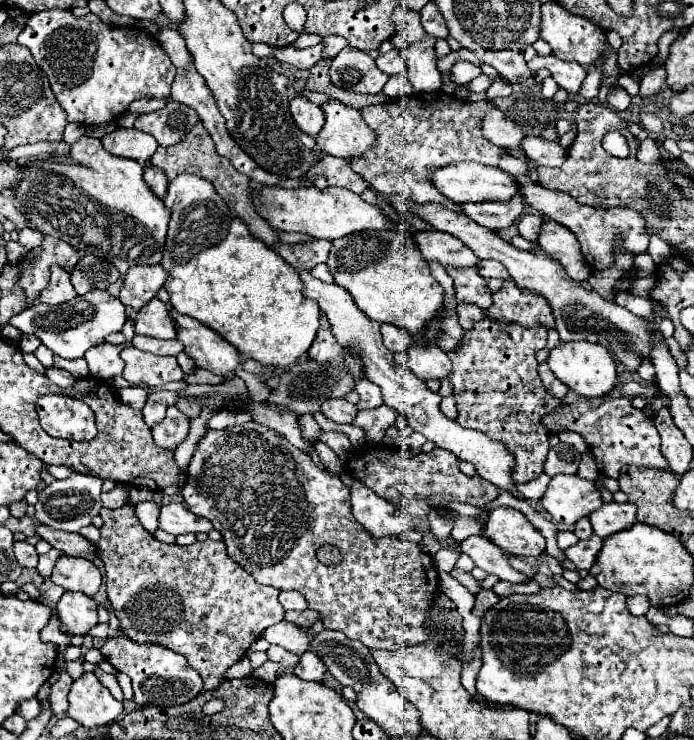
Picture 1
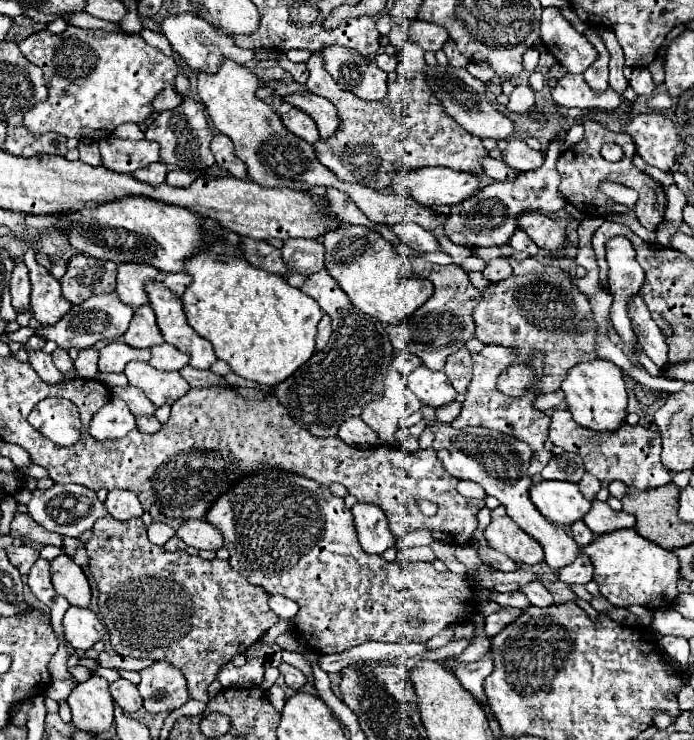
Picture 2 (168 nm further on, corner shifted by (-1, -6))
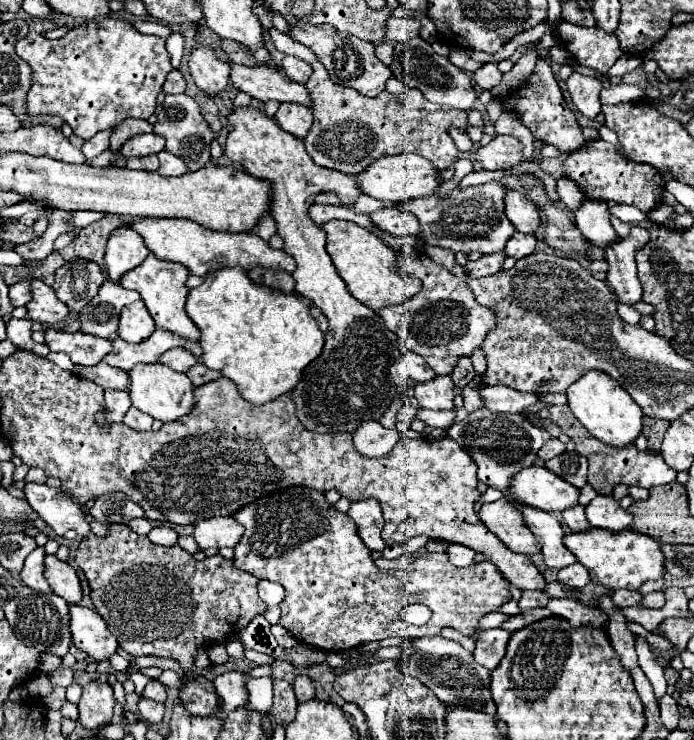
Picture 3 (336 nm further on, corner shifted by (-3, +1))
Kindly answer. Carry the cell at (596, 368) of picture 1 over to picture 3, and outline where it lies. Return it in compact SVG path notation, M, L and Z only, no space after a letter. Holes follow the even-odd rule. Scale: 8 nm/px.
M585 372L571 388L567 390L569 408L573 416L587 428L587 432L613 448L627 448L633 444L643 428L643 410L631 396L619 386L619 382L611 380L611 376L603 372Z

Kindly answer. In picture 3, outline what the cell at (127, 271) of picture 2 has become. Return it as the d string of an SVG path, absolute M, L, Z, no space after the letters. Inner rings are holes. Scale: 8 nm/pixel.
M119 226L111 232L107 240L107 252L105 252L105 264L107 272L113 282L123 276L123 272L139 266L149 254L149 248L145 246L143 238L129 226Z

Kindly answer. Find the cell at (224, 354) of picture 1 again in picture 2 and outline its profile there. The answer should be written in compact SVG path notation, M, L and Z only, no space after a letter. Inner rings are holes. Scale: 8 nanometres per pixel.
M161 281L147 285L149 305L157 315L157 325L165 337L165 343L177 347L189 355L189 365L195 369L211 369L217 359L211 343L199 337L187 323L183 315L181 301L163 287Z

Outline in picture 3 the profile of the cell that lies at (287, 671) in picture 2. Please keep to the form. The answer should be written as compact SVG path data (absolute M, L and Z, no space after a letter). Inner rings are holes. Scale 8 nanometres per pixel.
M297 676L297 680L293 682L293 688L295 688L297 702L307 702L307 700L315 698L315 686L309 680L309 676Z

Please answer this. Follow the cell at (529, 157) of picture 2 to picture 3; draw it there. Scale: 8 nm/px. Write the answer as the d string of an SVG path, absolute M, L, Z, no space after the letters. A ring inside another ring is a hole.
M495 136L487 146L475 148L475 160L485 170L511 170L521 162L521 144L513 136Z

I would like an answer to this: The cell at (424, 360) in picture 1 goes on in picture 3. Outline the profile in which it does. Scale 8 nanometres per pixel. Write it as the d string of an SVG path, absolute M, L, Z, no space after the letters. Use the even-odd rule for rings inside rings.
M437 376L431 382L415 386L415 398L421 408L429 410L453 410L453 382L451 376Z

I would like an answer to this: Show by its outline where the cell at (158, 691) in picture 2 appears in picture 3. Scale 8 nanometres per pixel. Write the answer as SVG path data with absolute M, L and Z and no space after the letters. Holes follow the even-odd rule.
M151 680L151 682L145 686L143 696L147 696L149 700L155 700L155 702L161 702L161 704L163 704L165 698L167 698L165 688L163 688L163 684L161 684L159 680Z

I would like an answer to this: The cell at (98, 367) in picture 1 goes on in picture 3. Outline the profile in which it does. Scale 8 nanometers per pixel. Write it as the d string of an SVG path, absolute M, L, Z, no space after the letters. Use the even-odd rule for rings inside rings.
M155 328L155 332L139 344L129 344L123 338L117 338L113 342L113 352L107 354L107 358L103 358L103 362L119 368L123 372L131 372L133 366L137 366L137 364L159 362L159 356L171 348L185 348L187 352L195 354L197 358L201 352L199 344L195 344L193 340L185 340L173 332L167 332L163 328Z

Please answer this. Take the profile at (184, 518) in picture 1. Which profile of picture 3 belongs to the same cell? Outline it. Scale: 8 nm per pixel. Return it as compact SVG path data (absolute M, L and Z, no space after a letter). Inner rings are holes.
M211 518L211 520L201 520L199 524L193 526L193 536L201 550L207 548L235 548L237 542L243 536L243 526L229 518Z

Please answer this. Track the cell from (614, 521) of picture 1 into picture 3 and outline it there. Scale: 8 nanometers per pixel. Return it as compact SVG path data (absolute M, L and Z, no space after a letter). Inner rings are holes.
M595 496L591 504L585 506L587 520L593 528L603 528L609 532L621 532L631 526L633 516L619 506L613 496Z

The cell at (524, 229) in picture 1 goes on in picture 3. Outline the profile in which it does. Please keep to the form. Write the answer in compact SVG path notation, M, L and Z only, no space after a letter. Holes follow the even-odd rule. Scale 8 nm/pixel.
M515 232L515 236L513 236L513 238L507 242L507 246L505 246L505 256L519 260L519 258L523 258L523 256L533 254L533 252L535 252L535 244L537 244L535 236Z

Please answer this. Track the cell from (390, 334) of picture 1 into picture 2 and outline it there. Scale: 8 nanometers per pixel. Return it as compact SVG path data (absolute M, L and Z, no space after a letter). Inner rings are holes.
M395 351L393 365L395 365L403 375L409 375L409 371L413 371L413 367L419 367L419 365L421 365L421 359L417 359L417 355L413 355L413 353L409 353L409 351Z

